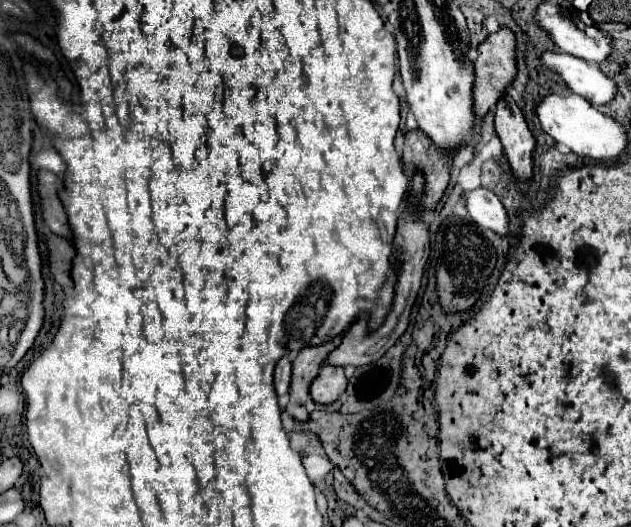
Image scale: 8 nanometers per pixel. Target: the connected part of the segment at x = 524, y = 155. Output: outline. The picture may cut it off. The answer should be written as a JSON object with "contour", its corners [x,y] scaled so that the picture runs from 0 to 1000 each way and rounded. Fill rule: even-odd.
{"contour":[[[799,176],[786,199],[783,237],[799,275],[799,287],[805,294],[815,332],[821,340],[840,340],[843,336],[846,260],[834,237],[834,226],[824,203],[805,176]]]}

